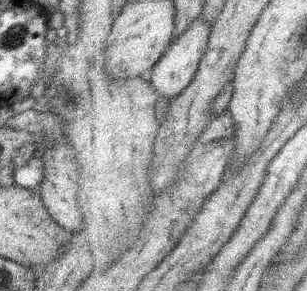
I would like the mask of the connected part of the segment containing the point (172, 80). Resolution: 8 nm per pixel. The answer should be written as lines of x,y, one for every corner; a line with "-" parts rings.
204,16
193,24
188,33
171,45
164,58
156,65
151,73
151,82
164,99
177,99
196,81
203,58
209,51
210,39
215,23
208,23

